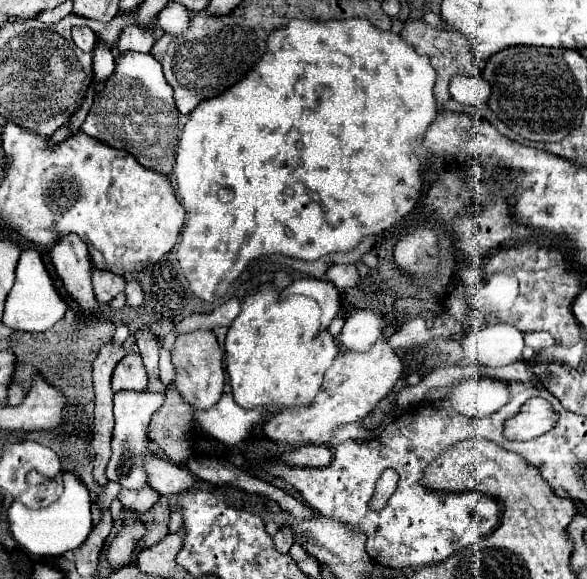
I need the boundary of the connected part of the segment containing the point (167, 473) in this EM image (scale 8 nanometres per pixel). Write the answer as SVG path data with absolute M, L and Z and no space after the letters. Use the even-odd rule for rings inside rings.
M150 455L146 459L146 471L150 475L150 487L156 489L160 495L182 495L180 491L192 489L194 477L188 469L182 469L176 463L158 459L156 455Z

